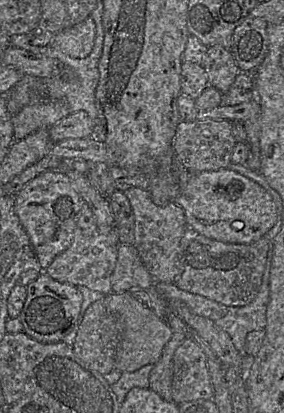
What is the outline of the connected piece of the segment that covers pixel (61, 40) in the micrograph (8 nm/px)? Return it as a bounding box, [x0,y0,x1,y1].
[50,16,96,58]

